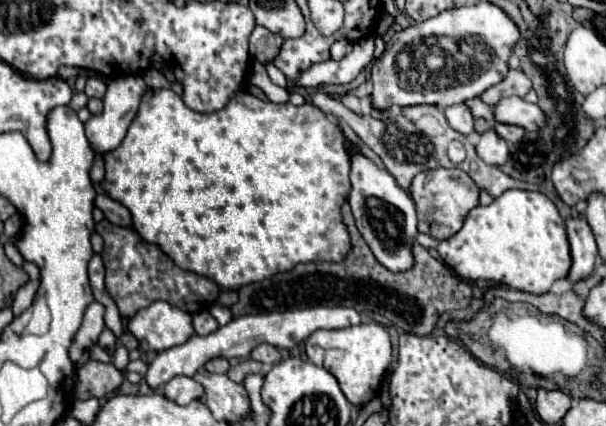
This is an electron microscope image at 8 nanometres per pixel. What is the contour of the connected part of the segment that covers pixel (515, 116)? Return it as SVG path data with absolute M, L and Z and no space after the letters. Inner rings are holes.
M506 97L502 101L498 101L494 107L494 119L498 123L506 123L506 125L518 125L526 131L534 131L546 125L546 115L542 113L542 109L538 105L526 103L520 97Z

